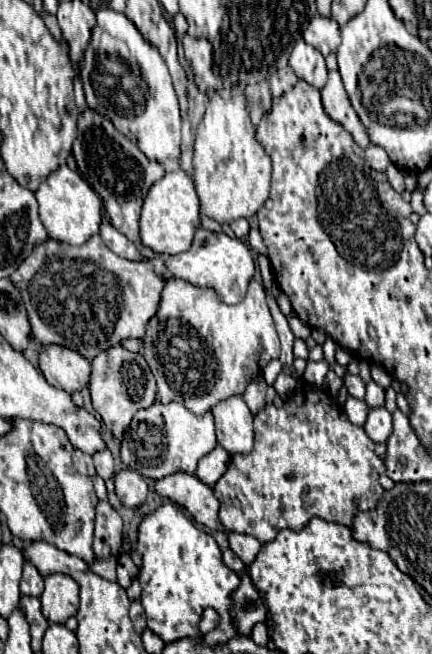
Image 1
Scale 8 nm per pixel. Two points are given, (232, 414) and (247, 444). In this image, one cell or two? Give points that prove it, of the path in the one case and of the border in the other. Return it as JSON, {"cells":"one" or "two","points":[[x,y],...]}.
{"cells":"one","points":[[243,428]]}

